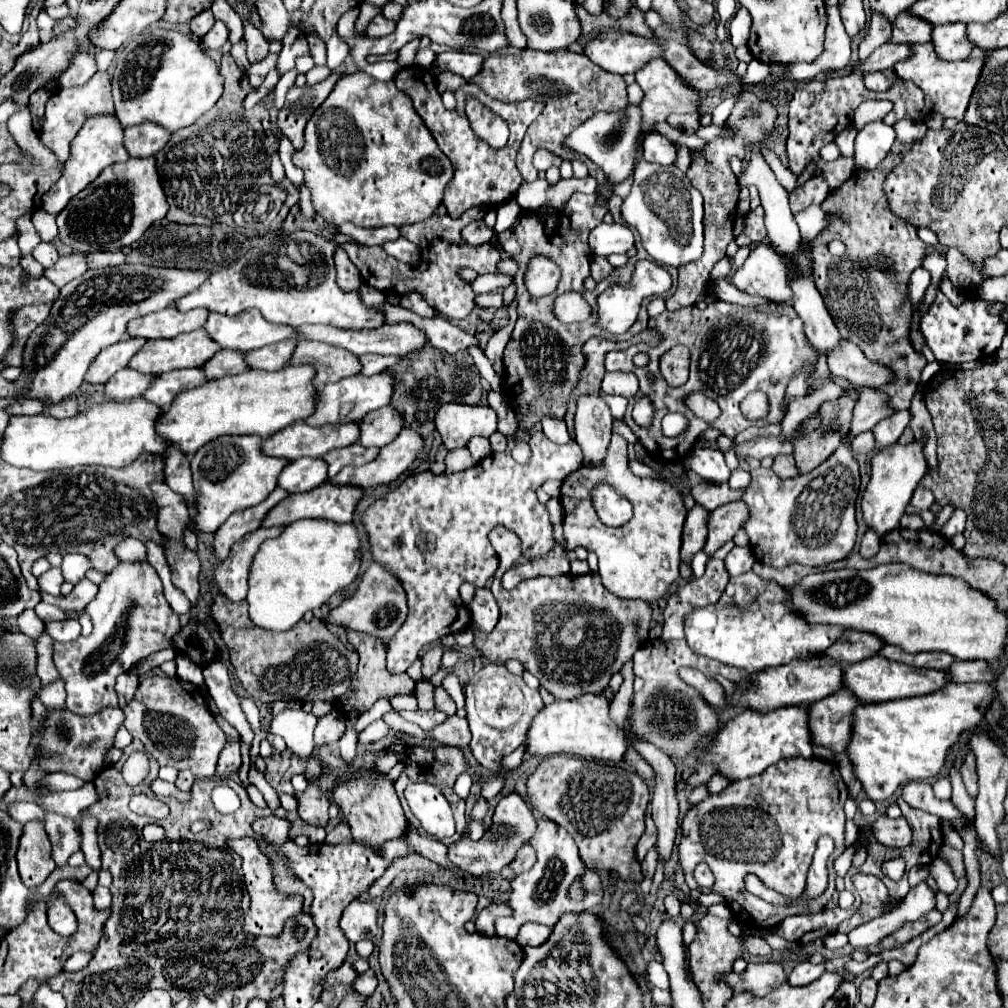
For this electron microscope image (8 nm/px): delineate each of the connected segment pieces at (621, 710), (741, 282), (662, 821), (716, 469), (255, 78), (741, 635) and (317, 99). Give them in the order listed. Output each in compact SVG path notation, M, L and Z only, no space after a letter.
M633 660L627 662L622 667L620 672L624 680L618 693L615 695L613 702L610 705L610 717L619 728L623 728L630 708L630 701L634 693Z
M759 244L749 254L745 266L733 272L731 280L741 292L751 296L763 296L773 302L789 302L793 298L785 258L769 244Z
M633 742L631 746L647 760L647 764L655 772L651 814L653 814L653 820L659 830L659 836L657 836L659 856L663 860L669 860L673 842L675 842L677 814L679 814L679 806L677 806L677 798L675 798L677 768L675 768L673 760L665 752L657 750L657 746L653 746L651 742Z
M695 446L689 452L685 460L685 468L699 474L705 482L713 482L713 484L727 482L731 476L731 470L727 468L723 454L719 450L701 448L701 446Z
M269 54L269 56L263 58L261 62L249 66L249 70L247 70L249 84L251 84L251 86L261 86L263 80L265 80L265 76L267 76L267 72L273 70L275 64L277 64L277 54Z
M755 572L731 578L715 604L697 608L685 618L685 640L691 650L747 672L767 670L797 658L819 656L843 632L841 626L807 624L801 616L791 612L785 588L763 580Z
M333 72L329 78L315 86L293 86L287 94L287 100L283 108L279 110L279 128L289 138L289 142L295 146L295 150L303 148L303 130L307 120L313 116L317 106L327 98L327 94L337 84L339 74Z

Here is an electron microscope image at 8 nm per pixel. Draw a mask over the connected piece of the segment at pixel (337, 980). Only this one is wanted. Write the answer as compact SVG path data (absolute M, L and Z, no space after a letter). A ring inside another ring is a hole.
M343 962L341 968L331 970L331 974L327 974L323 990L329 990L329 988L335 986L335 984L351 984L351 982L355 980L355 976L357 976L357 974L355 974L355 970L351 968L351 964L349 964L349 962Z

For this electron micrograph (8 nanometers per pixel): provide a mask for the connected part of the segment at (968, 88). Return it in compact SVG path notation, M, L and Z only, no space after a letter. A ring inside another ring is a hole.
M917 44L917 46L913 46L913 56L909 56L905 62L897 62L893 66L893 72L897 74L897 78L907 80L907 82L911 80L913 84L917 84L923 90L929 112L939 112L943 116L961 120L967 110L969 98L977 84L981 68L983 68L983 58L945 62L935 54L933 44Z

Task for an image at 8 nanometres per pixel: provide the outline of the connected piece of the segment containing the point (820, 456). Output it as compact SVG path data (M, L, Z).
M847 388L841 398L821 404L821 426L813 430L813 434L801 434L801 438L793 442L793 456L801 474L811 472L821 462L825 462L833 450L837 450L841 440L851 430L855 402L857 392Z

